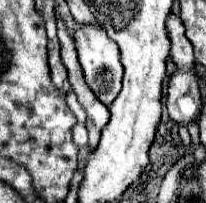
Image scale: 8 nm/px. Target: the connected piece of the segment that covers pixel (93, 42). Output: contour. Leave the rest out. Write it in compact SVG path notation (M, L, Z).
M81 26L75 34L75 42L89 88L105 106L111 106L121 90L123 78L117 44L101 26Z

